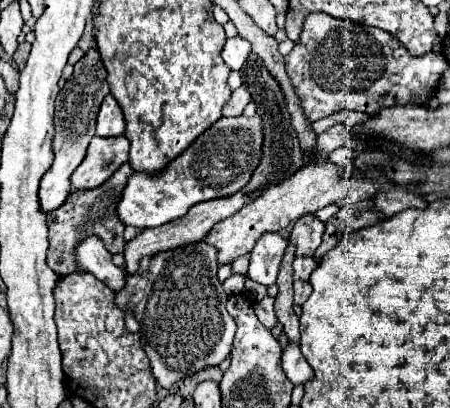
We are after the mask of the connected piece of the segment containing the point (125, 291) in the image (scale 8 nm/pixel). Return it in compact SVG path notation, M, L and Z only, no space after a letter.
M202 240L160 252L152 256L146 272L126 274L124 288L120 292L114 292L114 304L122 312L134 310L134 318L140 324L140 336L142 336L140 342L142 342L146 356L150 358L150 372L156 378L156 382L166 390L174 390L176 384L182 382L184 378L204 368L218 366L222 360L230 356L232 340L236 334L236 324L226 312L228 294L224 292L222 282L218 280L216 256L218 256L216 248L208 246Z

